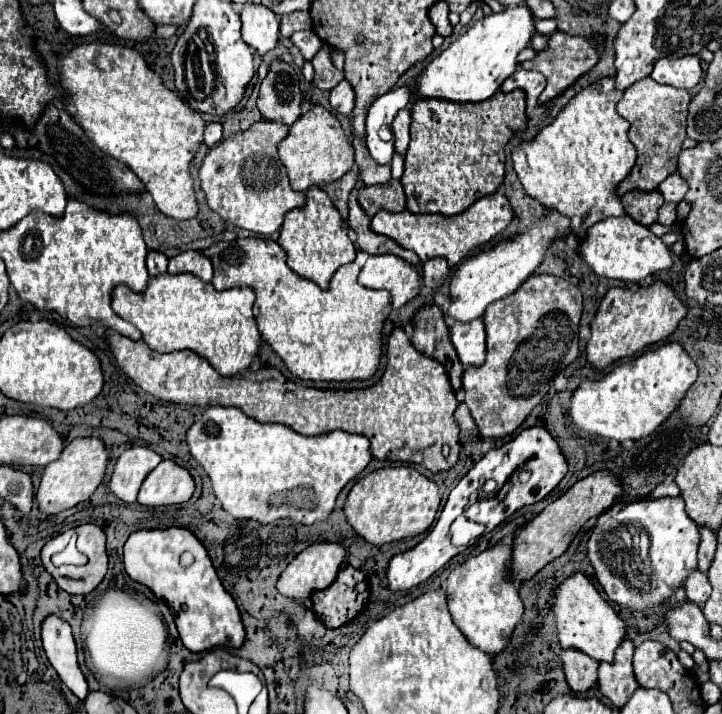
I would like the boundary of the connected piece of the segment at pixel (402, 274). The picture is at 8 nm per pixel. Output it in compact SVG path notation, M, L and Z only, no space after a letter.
M371 255L359 273L359 281L369 289L387 289L393 295L391 309L399 309L421 293L421 273L409 261L397 255Z

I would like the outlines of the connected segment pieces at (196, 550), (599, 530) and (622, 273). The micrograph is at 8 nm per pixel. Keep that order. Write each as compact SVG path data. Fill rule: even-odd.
M179 527L135 531L125 543L123 565L133 581L147 585L155 597L169 603L169 607L175 611L179 637L189 651L201 653L213 647L237 649L245 643L245 629L239 609L233 597L223 589L205 547L191 531ZM185 551L193 555L193 563L189 567L183 567L179 563L181 553Z
M663 497L641 499L625 505L621 511L609 513L593 527L587 555L609 601L631 611L647 611L669 601L697 569L697 547L699 527L685 513L683 499Z
M629 215L609 217L593 225L587 231L587 239L581 243L581 257L597 275L625 283L639 283L657 271L669 271L673 267L669 247L649 229L635 223Z

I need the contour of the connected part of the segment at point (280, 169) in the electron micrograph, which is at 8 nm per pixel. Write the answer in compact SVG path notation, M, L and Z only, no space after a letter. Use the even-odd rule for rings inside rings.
M259 121L251 129L233 133L203 159L199 169L201 187L205 191L209 207L225 221L247 229L255 235L267 237L281 229L283 217L291 209L305 205L305 193L293 191L287 171L277 155L277 145L287 137L289 127L275 121Z

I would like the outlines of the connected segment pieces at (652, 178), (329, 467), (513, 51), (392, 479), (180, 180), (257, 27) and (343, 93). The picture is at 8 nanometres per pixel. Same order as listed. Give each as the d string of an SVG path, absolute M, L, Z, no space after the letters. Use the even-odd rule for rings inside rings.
M651 77L637 81L625 91L623 99L617 105L617 111L631 123L629 139L637 149L637 165L633 167L631 175L617 187L619 195L625 195L635 189L653 191L661 181L665 181L671 173L677 171L677 157L687 137L685 125L687 125L689 101L691 101L689 91L661 85Z
M219 405L205 407L201 419L195 421L187 433L187 445L197 463L207 471L215 497L221 501L223 509L235 519L255 519L263 525L277 519L291 519L299 525L325 521L333 513L341 489L351 479L355 479L373 459L369 451L369 439L363 435L333 431L321 437L303 437L287 425L259 423L237 407Z
M525 5L479 19L415 77L411 85L413 99L445 99L453 103L479 103L489 99L517 71L517 55L529 45L535 33L533 23L533 15Z
M385 467L363 477L349 493L345 515L349 525L371 545L417 537L435 519L441 497L439 487L413 467Z
M107 43L75 47L63 57L61 87L71 93L67 107L87 137L135 171L161 213L177 221L195 217L199 205L189 167L203 143L205 121L161 83L135 49Z
M247 3L241 9L241 37L259 55L269 53L277 45L279 19L265 5Z
M341 81L335 89L331 89L331 107L341 115L351 115L355 105L355 91L349 81Z

